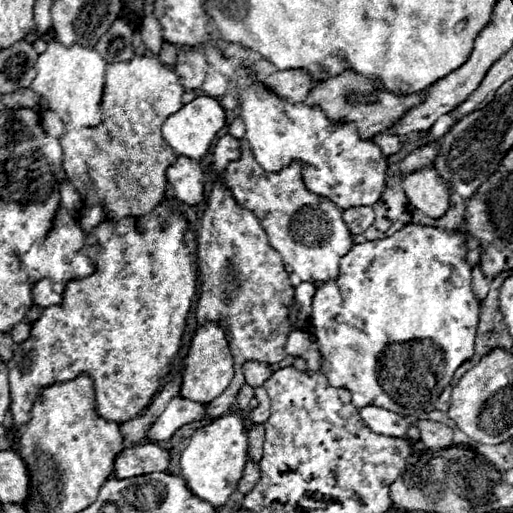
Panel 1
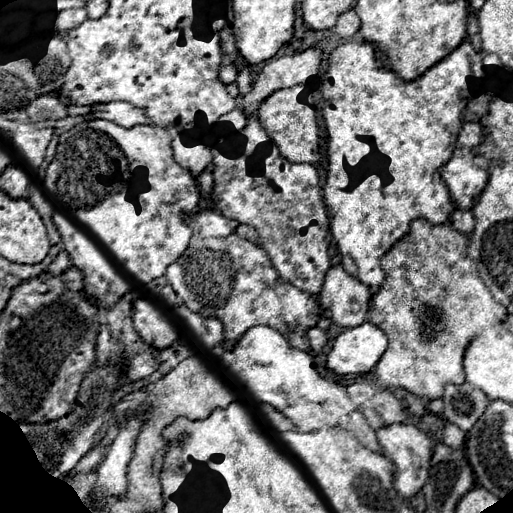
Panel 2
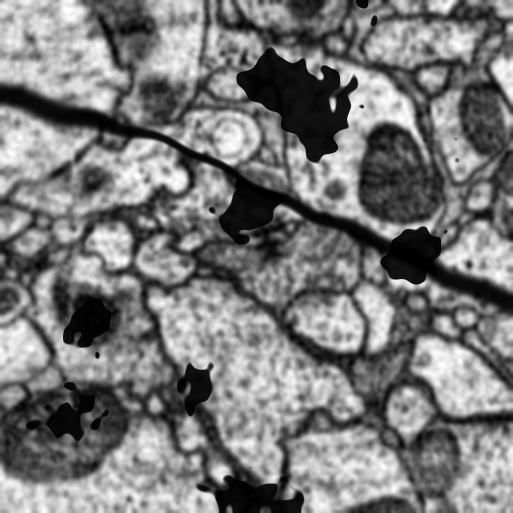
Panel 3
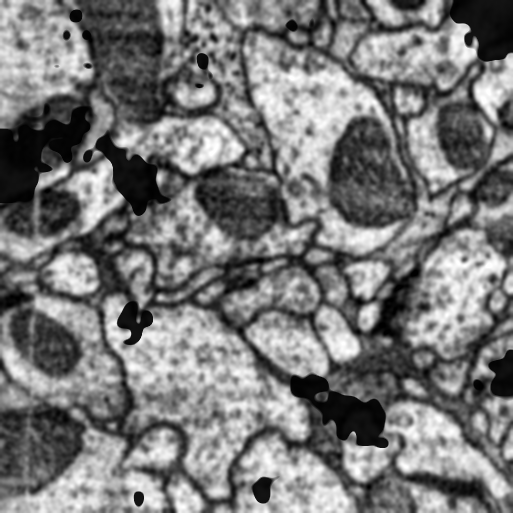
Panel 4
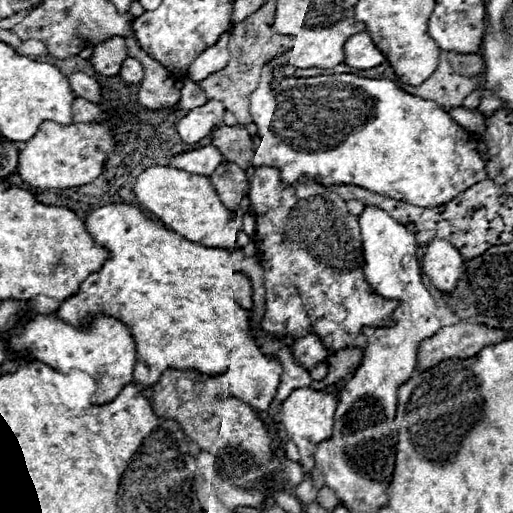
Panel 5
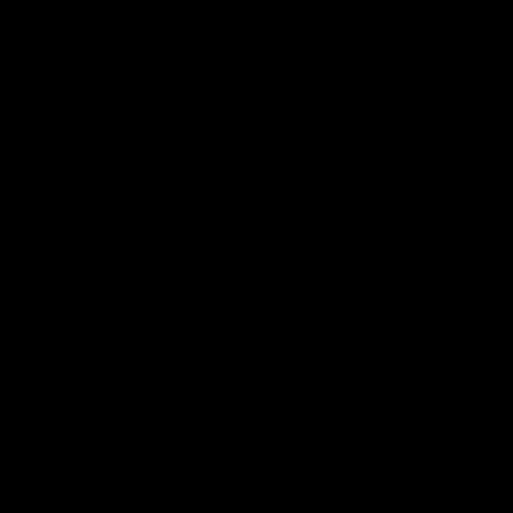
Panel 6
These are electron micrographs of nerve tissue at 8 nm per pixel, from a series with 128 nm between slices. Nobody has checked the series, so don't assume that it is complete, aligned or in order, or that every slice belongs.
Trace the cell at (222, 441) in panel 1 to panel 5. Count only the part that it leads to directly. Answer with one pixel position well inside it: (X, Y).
(17, 92)

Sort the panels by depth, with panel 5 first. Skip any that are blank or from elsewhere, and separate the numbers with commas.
5, 4, 3, 2, 1

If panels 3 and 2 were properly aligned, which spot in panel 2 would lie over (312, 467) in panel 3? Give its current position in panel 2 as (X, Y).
(416, 54)

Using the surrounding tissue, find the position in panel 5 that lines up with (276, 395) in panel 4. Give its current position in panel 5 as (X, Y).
(130, 231)

